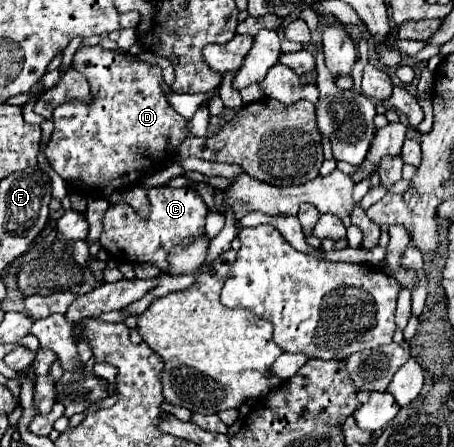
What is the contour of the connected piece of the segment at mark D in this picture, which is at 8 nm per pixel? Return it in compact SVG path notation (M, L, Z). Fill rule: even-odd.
M100 45L80 47L72 61L74 69L86 77L90 83L92 101L88 105L80 101L66 101L58 105L52 113L54 131L46 147L46 157L52 163L54 171L78 193L86 197L106 197L114 193L142 185L154 171L162 169L166 161L176 159L178 145L192 135L190 121L176 113L168 103L168 93L162 89L162 67L138 59L136 55L126 55L120 51L106 51Z

